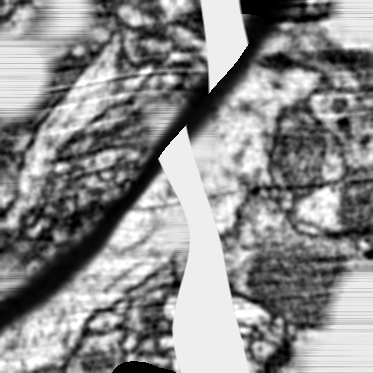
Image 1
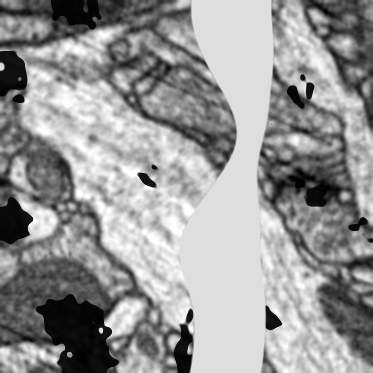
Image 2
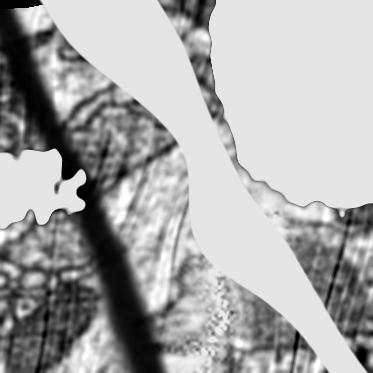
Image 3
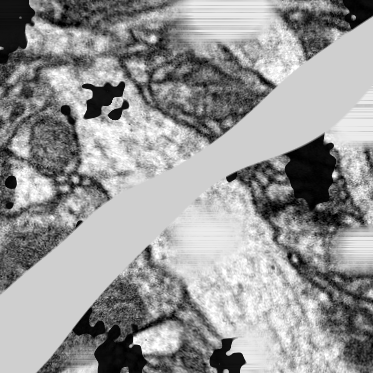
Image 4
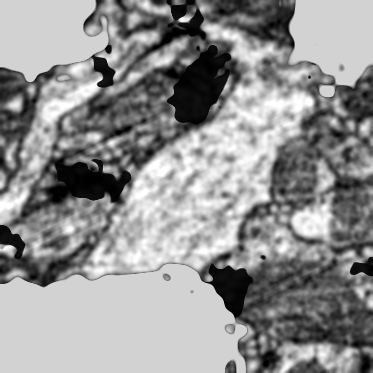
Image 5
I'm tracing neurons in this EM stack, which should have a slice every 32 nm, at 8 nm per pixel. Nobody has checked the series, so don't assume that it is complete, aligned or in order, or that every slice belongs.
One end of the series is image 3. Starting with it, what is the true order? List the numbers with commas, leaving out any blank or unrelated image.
3, 2, 5, 4, 1

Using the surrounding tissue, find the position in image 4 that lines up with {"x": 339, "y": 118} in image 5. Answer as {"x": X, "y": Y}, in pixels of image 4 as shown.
{"x": 10, "y": 88}

